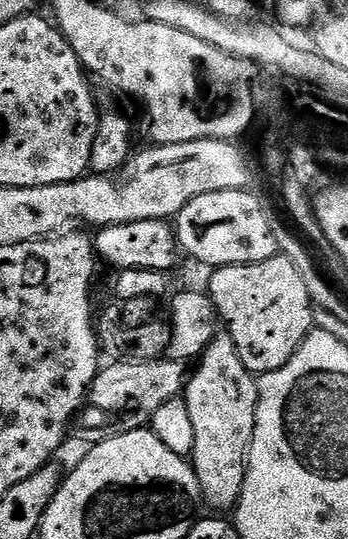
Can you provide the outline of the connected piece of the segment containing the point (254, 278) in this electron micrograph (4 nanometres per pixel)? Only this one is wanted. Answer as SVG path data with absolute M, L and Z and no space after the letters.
M278 253L267 261L218 267L210 275L213 276L209 279L209 287L207 286L209 300L215 305L218 320L237 347L239 361L243 361L243 365L247 365L251 374L258 377L283 369L283 365L291 361L301 342L315 327L315 306L310 293L307 293L306 282L299 277L298 270L283 253Z

